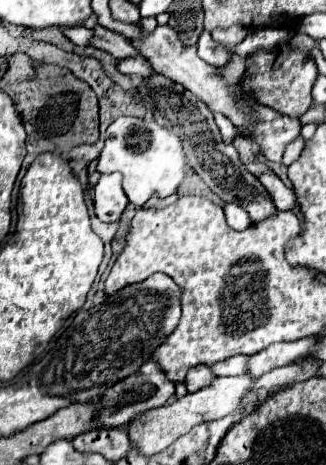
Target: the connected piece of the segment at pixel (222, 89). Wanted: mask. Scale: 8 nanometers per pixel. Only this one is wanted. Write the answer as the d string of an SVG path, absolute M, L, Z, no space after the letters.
M159 25L155 31L143 31L141 37L133 39L135 47L141 51L141 55L151 63L155 73L165 75L167 79L173 79L175 83L183 85L185 89L189 89L195 97L203 99L211 111L219 111L225 117L229 117L233 121L233 125L239 129L241 135L253 139L259 145L259 151L265 155L267 161L281 161L283 149L289 141L293 141L295 137L299 137L301 133L301 125L299 119L291 119L287 115L275 113L269 107L259 105L257 109L257 117L255 117L255 107L245 99L243 91L239 89L239 81L241 75L245 72L248 56L233 56L231 61L223 68L213 67L209 63L205 63L203 59L197 57L197 49L195 47L183 47L183 43L179 41L179 35L175 29L171 29L169 25Z

